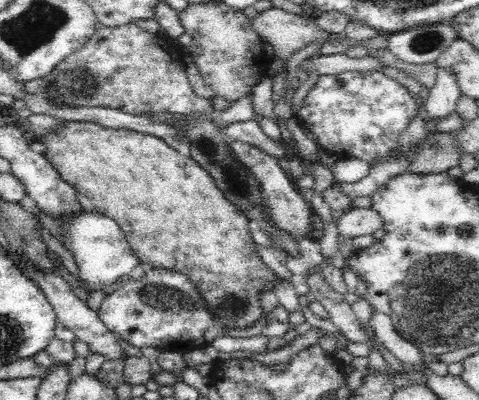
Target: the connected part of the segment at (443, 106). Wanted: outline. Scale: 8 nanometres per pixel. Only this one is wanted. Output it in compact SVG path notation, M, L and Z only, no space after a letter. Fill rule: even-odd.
M451 68L437 70L436 83L429 89L425 98L425 110L429 118L439 119L449 116L455 111L457 98L463 96L457 85L457 76Z

